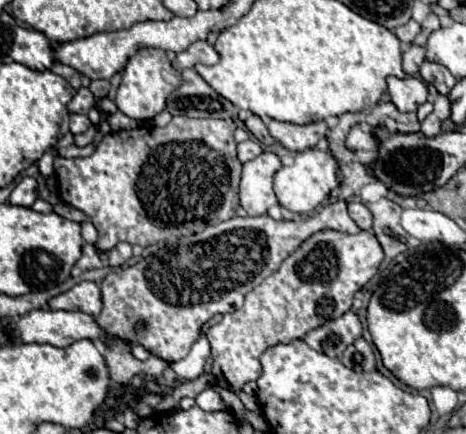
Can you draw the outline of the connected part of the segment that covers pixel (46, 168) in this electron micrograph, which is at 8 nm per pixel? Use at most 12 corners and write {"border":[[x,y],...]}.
{"border":[[49,149],[37,162],[45,177],[54,174],[53,160],[59,152]]}

